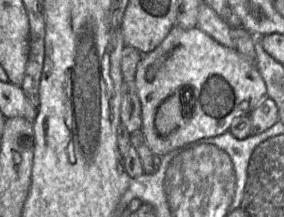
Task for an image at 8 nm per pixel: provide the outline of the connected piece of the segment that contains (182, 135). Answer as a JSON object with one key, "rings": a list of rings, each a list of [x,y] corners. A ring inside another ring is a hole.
{"rings":[[[174,25],[160,45],[149,53],[143,54],[136,68],[134,82],[141,104],[142,134],[150,150],[160,157],[186,144],[229,131],[236,117],[249,115],[255,106],[267,97],[265,82],[255,63],[247,60],[235,48],[221,45],[198,27],[183,29]],[[151,65],[154,65],[154,79],[147,80],[146,72]],[[176,91],[183,92],[180,93],[182,108],[185,107],[185,102],[188,100],[193,103],[193,112],[183,112],[184,125],[167,136],[161,136],[154,126],[155,114],[159,105]]]}

